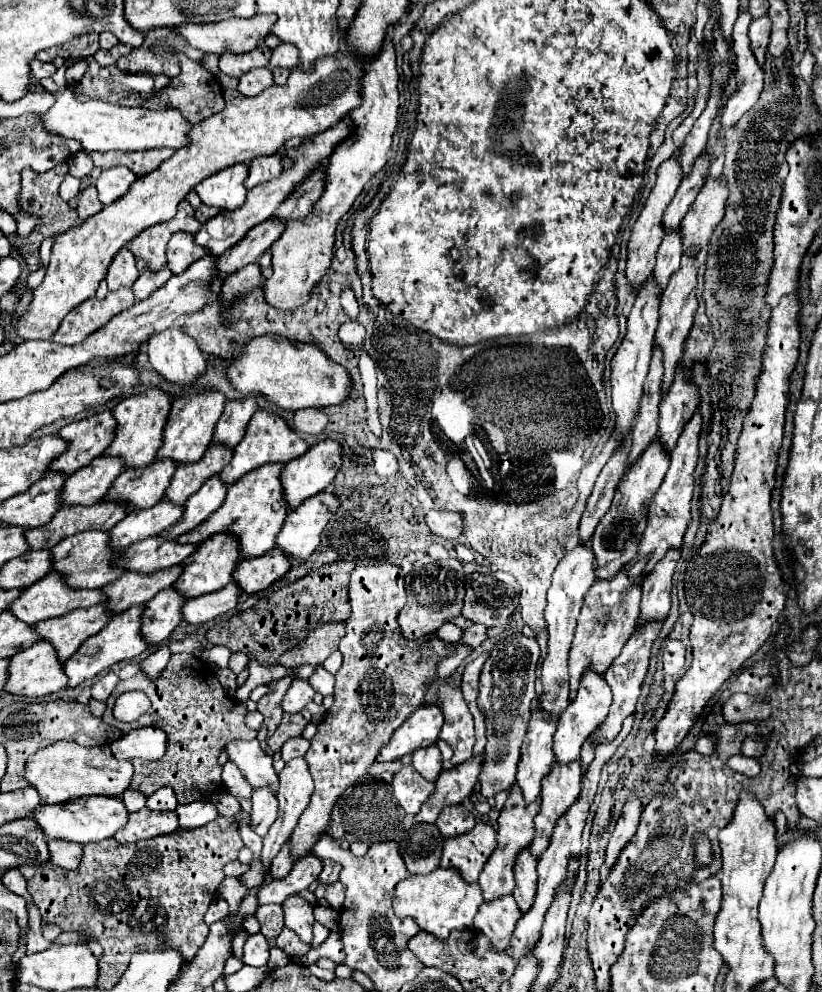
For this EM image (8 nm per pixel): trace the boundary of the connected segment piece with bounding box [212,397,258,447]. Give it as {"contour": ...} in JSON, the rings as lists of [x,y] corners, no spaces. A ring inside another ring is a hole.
{"contour":[[[246,397],[246,399],[232,399],[226,403],[224,413],[216,425],[214,443],[224,443],[228,447],[236,447],[238,441],[242,441],[244,437],[244,429],[250,421],[250,417],[254,415],[254,411],[258,409],[258,403],[254,397]]]}

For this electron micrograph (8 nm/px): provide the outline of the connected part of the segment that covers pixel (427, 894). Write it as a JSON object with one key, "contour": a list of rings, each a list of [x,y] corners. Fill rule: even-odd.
{"contour":[[[438,867],[428,875],[410,875],[396,885],[394,891],[394,913],[398,917],[414,917],[422,931],[436,935],[446,941],[452,931],[462,931],[472,927],[472,919],[482,905],[482,889],[478,883],[462,881],[456,869]]]}

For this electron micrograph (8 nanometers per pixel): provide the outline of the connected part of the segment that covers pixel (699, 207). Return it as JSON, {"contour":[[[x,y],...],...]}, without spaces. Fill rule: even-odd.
{"contour":[[[708,175],[694,205],[682,219],[684,253],[698,255],[698,251],[708,245],[714,227],[724,217],[724,205],[726,205],[726,179]]]}

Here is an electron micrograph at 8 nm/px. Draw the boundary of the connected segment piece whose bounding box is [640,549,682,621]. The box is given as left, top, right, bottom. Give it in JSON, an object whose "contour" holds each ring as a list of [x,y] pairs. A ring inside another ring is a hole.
{"contour":[[[670,549],[662,561],[654,567],[652,573],[642,581],[642,605],[640,605],[640,621],[666,617],[670,611],[670,589],[672,575],[676,563],[682,557],[682,549]]]}

